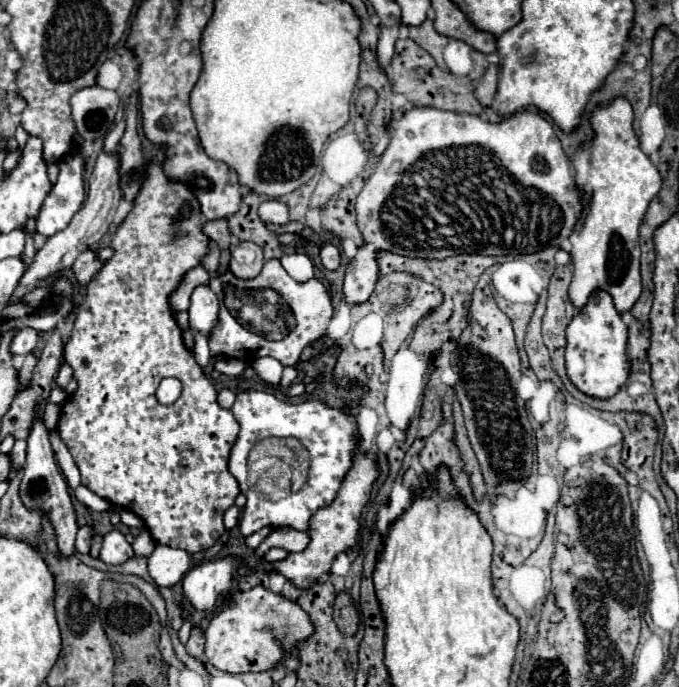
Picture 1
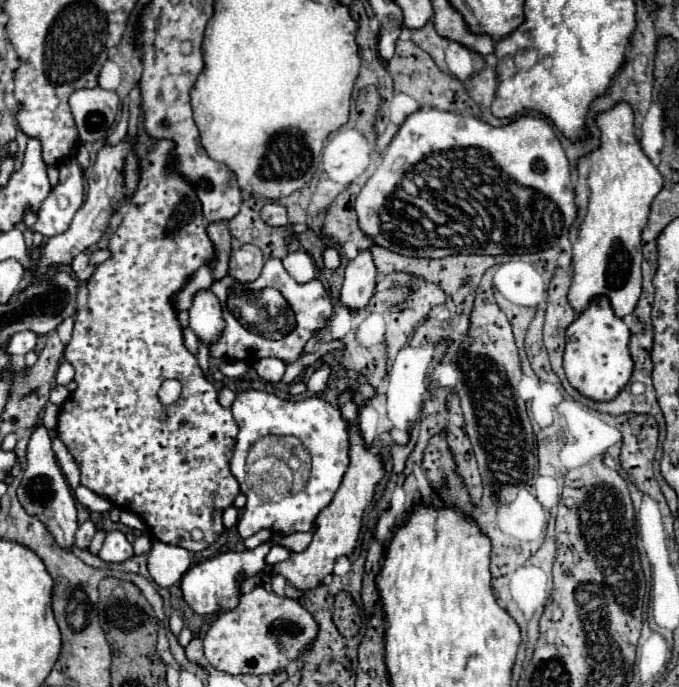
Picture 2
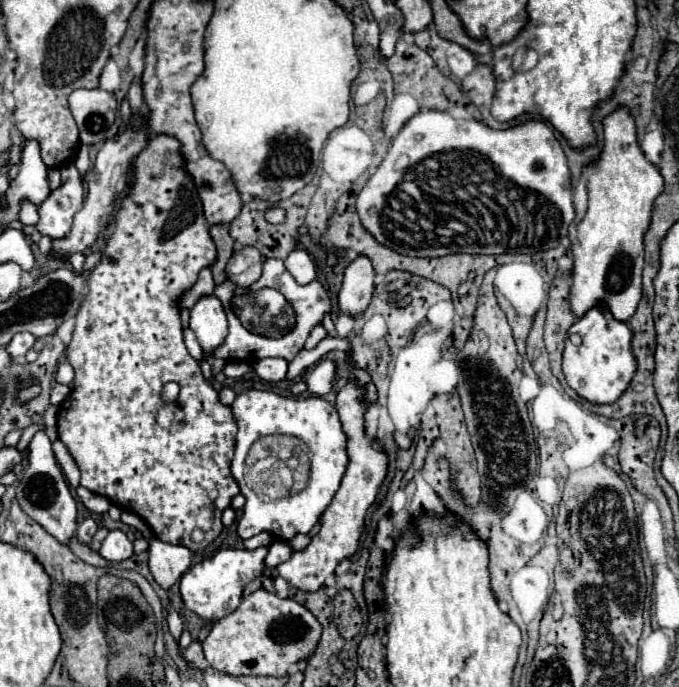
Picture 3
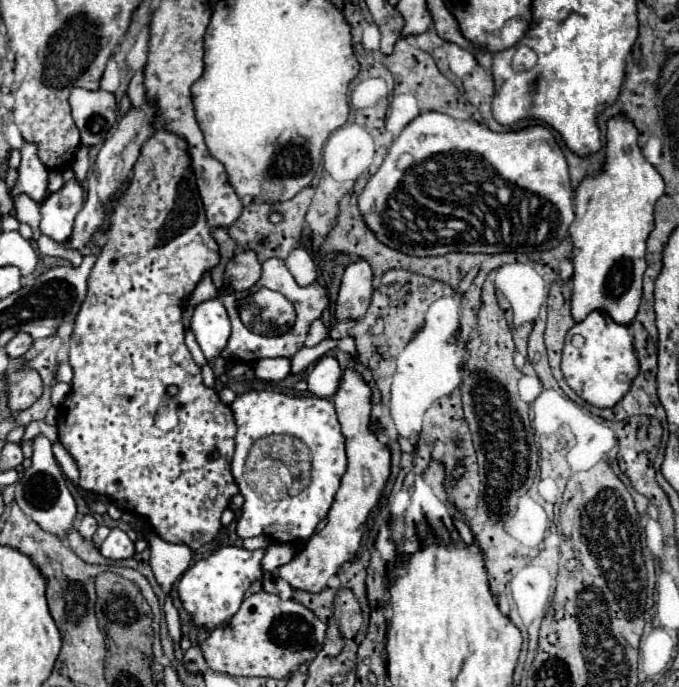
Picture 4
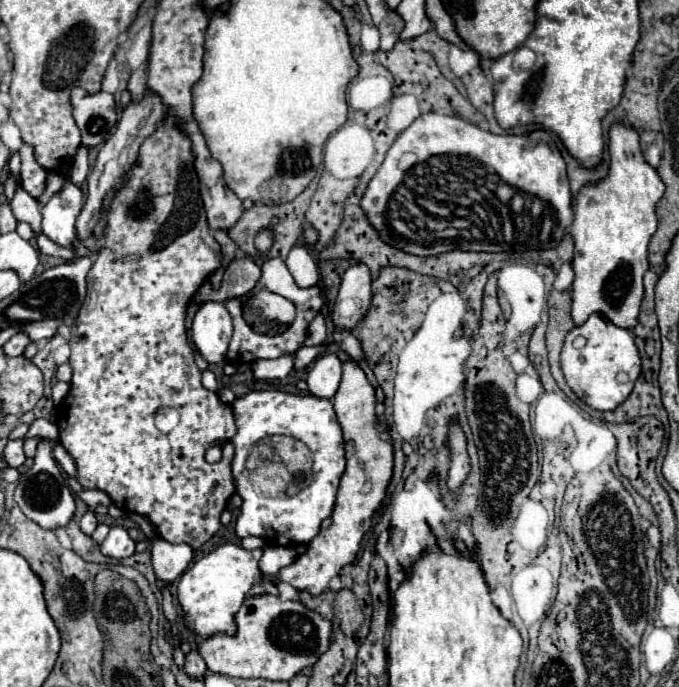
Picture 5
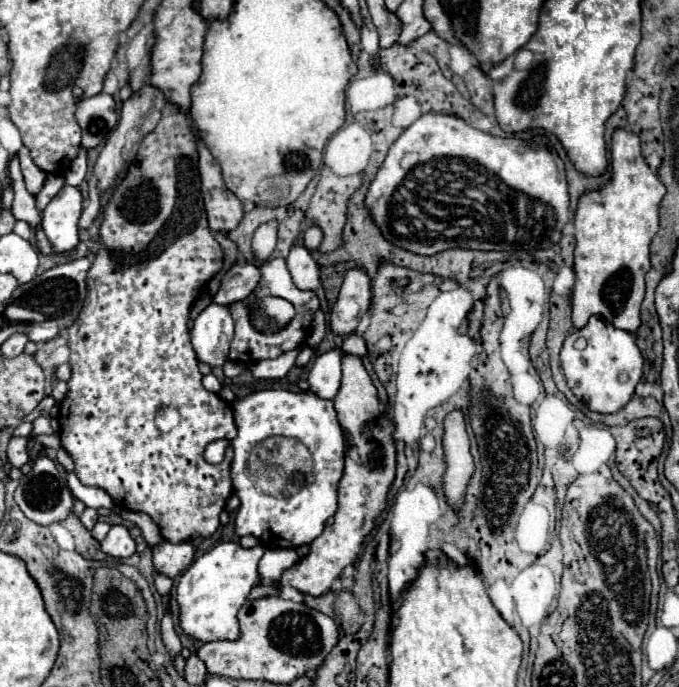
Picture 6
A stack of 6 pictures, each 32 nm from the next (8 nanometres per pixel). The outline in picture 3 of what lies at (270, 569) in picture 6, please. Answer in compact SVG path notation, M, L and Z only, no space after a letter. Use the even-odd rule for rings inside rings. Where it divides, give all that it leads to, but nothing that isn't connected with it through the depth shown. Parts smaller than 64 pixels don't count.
M272 542L270 550L268 550L268 556L266 556L264 562L266 562L268 568L274 568L280 562L286 562L290 556L292 556L292 548L286 542Z

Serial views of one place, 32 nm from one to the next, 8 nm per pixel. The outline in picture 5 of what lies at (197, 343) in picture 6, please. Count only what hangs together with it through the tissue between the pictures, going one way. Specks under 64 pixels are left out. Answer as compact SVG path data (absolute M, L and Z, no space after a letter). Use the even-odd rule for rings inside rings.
M222 302L200 304L192 320L192 340L208 364L224 360L232 336L232 318Z

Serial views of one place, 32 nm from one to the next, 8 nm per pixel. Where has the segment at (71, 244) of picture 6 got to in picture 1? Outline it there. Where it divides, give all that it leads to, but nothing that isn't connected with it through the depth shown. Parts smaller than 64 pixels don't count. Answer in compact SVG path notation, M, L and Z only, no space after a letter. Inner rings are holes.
M72 152L60 164L60 176L36 218L36 230L44 236L64 230L80 210L84 196L84 160L78 152Z

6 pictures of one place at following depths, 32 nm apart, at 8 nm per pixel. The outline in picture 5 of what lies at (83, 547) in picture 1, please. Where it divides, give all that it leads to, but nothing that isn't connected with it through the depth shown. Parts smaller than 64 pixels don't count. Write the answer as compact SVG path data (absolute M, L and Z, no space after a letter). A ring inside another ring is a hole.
M88 510L88 512L82 516L82 520L80 520L80 530L82 530L86 536L92 536L92 532L96 530L96 526L98 526L96 516L94 516L92 510Z

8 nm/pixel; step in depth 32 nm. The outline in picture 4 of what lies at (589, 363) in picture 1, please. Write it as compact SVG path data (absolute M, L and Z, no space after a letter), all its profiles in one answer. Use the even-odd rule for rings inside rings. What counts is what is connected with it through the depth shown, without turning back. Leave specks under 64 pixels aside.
M602 310L590 312L582 322L574 324L566 334L566 344L562 350L562 372L568 386L588 404L598 408L614 406L628 392L632 380L638 374L638 358L632 346L632 336L628 326L614 322ZM572 334L580 334L586 340L578 352L570 344Z

